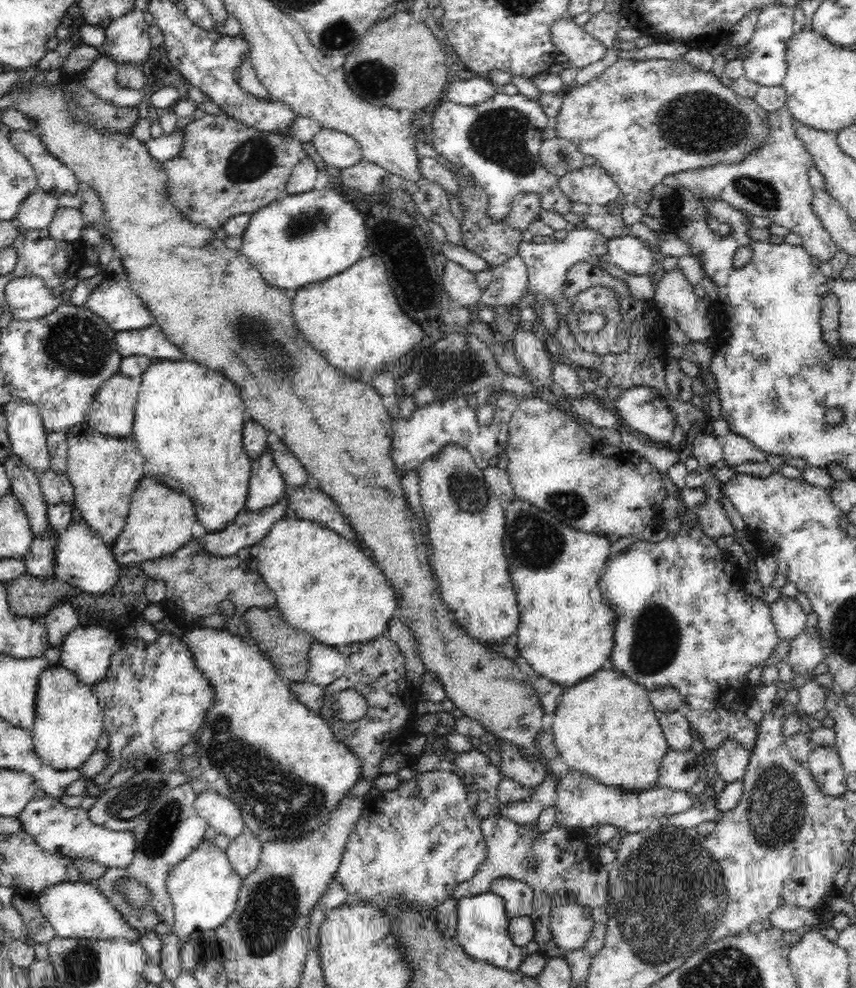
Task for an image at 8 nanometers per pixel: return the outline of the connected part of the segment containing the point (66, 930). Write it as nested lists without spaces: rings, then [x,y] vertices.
[[[61,882],[41,890],[36,899],[41,913],[48,920],[48,923],[55,931],[55,935],[59,938],[78,938],[80,940],[98,942],[118,942],[126,939],[129,944],[134,944],[141,938],[137,930],[132,928],[120,916],[120,913],[112,906],[112,903],[108,901],[106,896],[101,893],[94,882]]]

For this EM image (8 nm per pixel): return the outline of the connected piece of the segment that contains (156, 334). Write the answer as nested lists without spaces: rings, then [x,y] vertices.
[[[156,323],[144,330],[117,332],[114,341],[116,341],[117,350],[123,357],[144,355],[150,360],[173,361],[181,361],[185,358],[182,350],[170,342]]]

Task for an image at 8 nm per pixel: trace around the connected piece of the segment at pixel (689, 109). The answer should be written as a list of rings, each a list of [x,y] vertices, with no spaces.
[[[619,58],[584,85],[563,91],[563,103],[555,122],[557,136],[571,140],[584,156],[594,156],[596,164],[614,178],[622,195],[648,204],[650,190],[662,178],[685,170],[701,169],[718,163],[740,162],[766,140],[768,113],[752,98],[738,96],[712,71],[704,72],[683,60]]]

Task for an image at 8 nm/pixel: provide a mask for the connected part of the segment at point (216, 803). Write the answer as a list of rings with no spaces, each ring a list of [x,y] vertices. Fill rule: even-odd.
[[[214,788],[200,792],[194,806],[198,815],[204,818],[209,826],[215,827],[217,835],[225,834],[233,841],[246,830],[238,806],[218,794]]]

